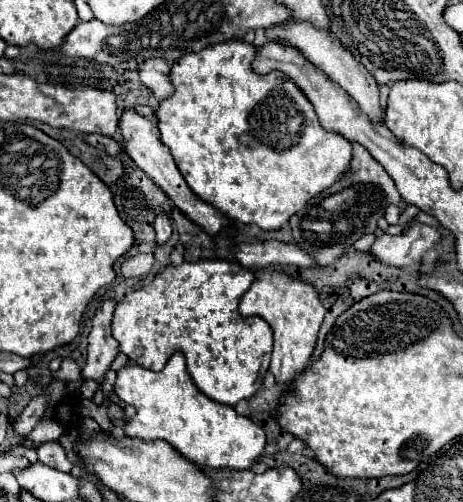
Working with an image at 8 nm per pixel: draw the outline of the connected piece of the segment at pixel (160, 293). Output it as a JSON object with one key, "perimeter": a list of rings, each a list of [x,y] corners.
{"perimeter":[[[185,261],[177,267],[167,267],[163,273],[155,275],[151,283],[123,297],[113,313],[113,337],[119,341],[121,353],[125,353],[131,363],[151,371],[161,371],[169,357],[175,351],[181,351],[187,359],[187,371],[199,391],[217,403],[235,407],[239,401],[249,399],[259,391],[273,349],[273,331],[269,323],[257,315],[243,317],[239,313],[239,301],[253,281],[255,271],[237,261]]]}

